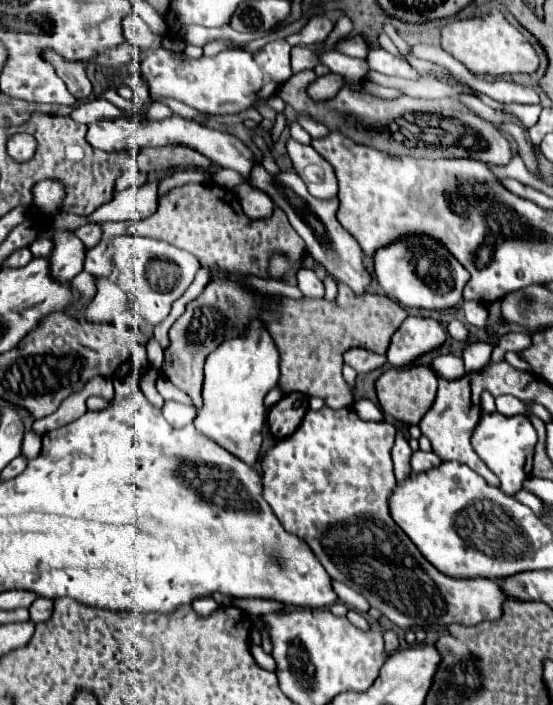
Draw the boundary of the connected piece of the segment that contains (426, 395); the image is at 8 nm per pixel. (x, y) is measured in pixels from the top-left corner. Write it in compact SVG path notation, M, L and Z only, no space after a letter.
M410 367L410 369L388 369L384 371L374 387L376 387L376 397L378 397L378 405L382 409L384 415L390 415L406 425L418 425L420 419L424 417L424 413L432 407L434 399L436 399L436 373L428 367Z

